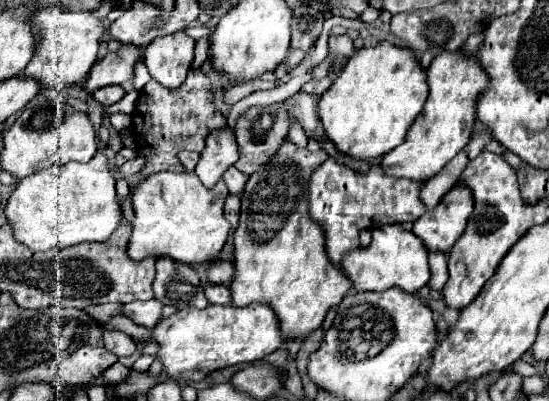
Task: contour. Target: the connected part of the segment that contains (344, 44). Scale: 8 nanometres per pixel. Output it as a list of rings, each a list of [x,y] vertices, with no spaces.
[[[346,34],[344,36],[330,36],[330,52],[332,54],[342,54],[342,56],[350,58],[354,54],[352,40]]]

